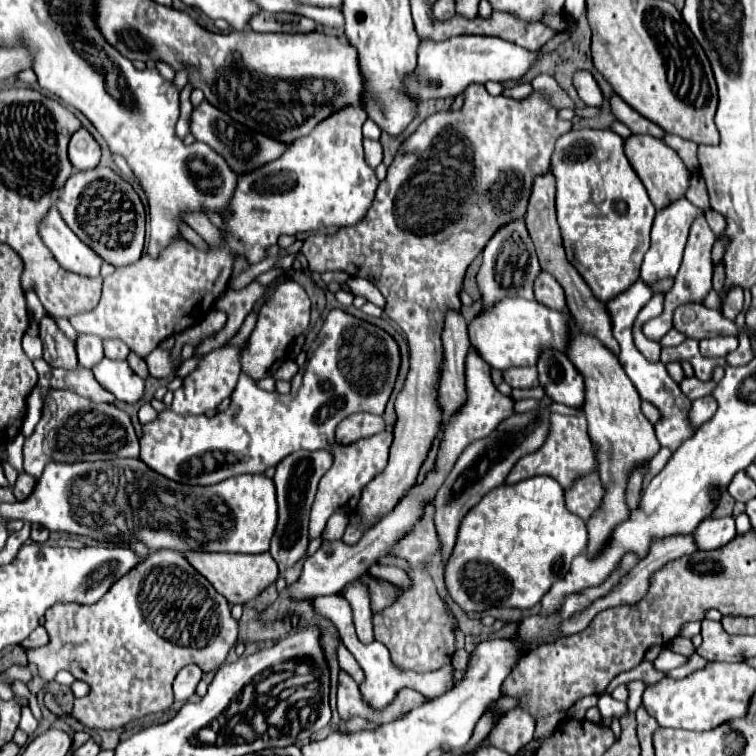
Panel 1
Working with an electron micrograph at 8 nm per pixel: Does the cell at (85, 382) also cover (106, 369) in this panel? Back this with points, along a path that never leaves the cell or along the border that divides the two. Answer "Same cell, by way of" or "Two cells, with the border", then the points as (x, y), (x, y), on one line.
Two cells, with the border (92, 369), (95, 380), (103, 388), (109, 390), (115, 396), (116, 401)

